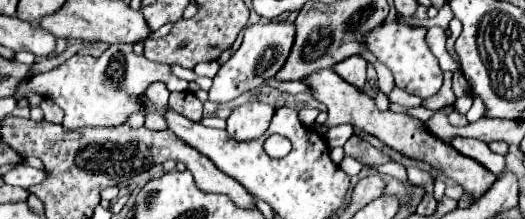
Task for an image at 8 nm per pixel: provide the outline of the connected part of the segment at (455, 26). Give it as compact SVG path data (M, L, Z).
M454 17L449 23L449 30L451 32L451 34L450 34L450 36L447 37L446 48L448 49L448 52L450 53L450 55L452 55L452 57L454 57L454 59L456 59L456 62L459 65L459 71L462 72L459 57L454 49L455 40L459 37L459 35L462 32L461 22L457 18Z

